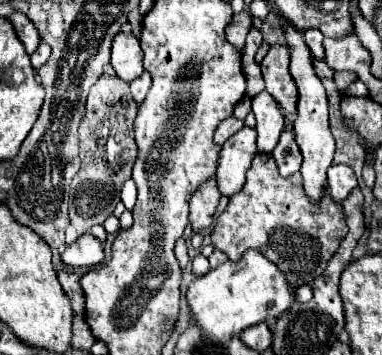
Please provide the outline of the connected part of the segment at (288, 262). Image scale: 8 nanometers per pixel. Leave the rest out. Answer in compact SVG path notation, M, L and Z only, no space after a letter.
M256 154L250 170L246 172L244 188L230 198L226 212L214 226L212 244L230 260L240 260L238 256L242 256L248 248L256 248L268 260L276 262L290 284L300 286L314 282L322 276L328 260L334 256L348 232L342 206L334 202L328 192L322 198L322 202L314 204L306 192L302 192L300 172L282 178L270 154Z

